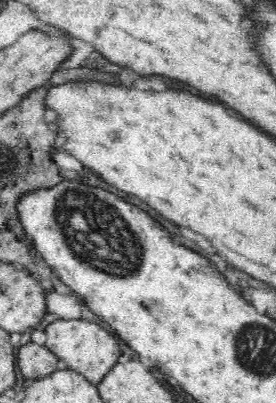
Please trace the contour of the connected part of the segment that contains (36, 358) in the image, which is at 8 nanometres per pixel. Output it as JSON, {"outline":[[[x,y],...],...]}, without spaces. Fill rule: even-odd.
{"outline":[[[27,340],[16,349],[17,365],[19,371],[27,382],[42,379],[57,370],[57,361],[60,359],[47,349],[47,346],[39,346]]]}

